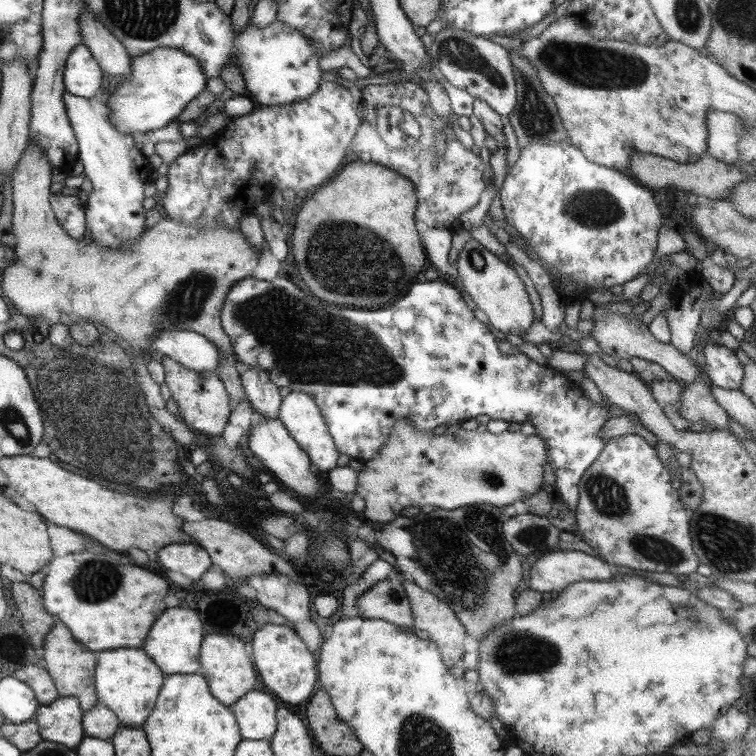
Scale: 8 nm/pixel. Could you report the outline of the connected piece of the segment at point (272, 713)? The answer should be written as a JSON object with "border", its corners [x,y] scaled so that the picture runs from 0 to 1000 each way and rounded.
{"border":[[[331,913],[302,937],[311,946],[323,979],[356,979],[365,968],[368,934],[352,915]]]}

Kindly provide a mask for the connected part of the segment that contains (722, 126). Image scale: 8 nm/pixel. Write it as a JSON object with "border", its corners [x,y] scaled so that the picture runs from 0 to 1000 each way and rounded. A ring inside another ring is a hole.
{"border":[[[938,144],[935,148],[935,202],[946,209],[946,212],[958,214],[959,217],[975,213],[979,208],[975,192],[979,190],[981,169],[984,169],[984,161],[979,156],[975,156],[975,152]]]}

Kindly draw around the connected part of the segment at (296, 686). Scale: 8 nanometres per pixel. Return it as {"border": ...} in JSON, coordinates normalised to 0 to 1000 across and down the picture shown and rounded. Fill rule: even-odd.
{"border":[[[353,825],[335,839],[332,852],[340,892],[344,892],[345,902],[356,917],[361,917],[374,930],[396,931],[414,915],[414,905],[422,894],[417,892],[417,873],[388,833],[377,831],[377,825]]]}

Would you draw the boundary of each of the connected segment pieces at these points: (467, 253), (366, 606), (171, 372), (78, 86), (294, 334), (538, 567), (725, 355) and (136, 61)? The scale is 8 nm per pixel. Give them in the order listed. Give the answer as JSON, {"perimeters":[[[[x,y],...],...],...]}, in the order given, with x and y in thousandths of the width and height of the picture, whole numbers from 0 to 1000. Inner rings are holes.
{"perimeters":[[[[622,316],[611,325],[601,352],[614,386],[631,405],[631,413],[640,419],[648,435],[664,444],[676,440],[687,446],[694,440],[705,426],[705,407],[689,370],[672,349],[634,319]]],[[[509,765],[484,778],[485,782],[475,790],[472,815],[509,819],[509,823],[525,828],[546,831],[549,819],[545,816],[544,798],[530,771]]],[[[218,470],[210,476],[217,487],[217,505],[222,511],[225,526],[235,536],[235,548],[245,562],[267,577],[291,577],[303,550],[303,526],[296,507],[283,492],[259,492]]],[[[110,57],[97,62],[87,77],[83,93],[85,119],[91,124],[120,130],[131,122],[136,103],[131,83]]],[[[365,366],[357,373],[349,373],[344,369],[324,368],[321,372],[315,372],[303,384],[302,392],[298,393],[295,409],[291,410],[291,426],[296,434],[298,443],[307,450],[307,463],[312,472],[312,479],[319,479],[324,484],[344,484],[352,489],[354,499],[361,507],[369,511],[381,511],[384,517],[398,517],[403,521],[413,522],[422,540],[423,546],[429,552],[429,558],[434,562],[435,574],[439,575],[439,583],[444,585],[444,595],[451,601],[480,611],[491,608],[496,599],[508,589],[513,581],[521,561],[529,554],[540,556],[550,569],[571,570],[575,563],[583,561],[602,561],[602,558],[611,558],[628,553],[628,550],[647,550],[649,556],[665,556],[665,558],[701,558],[708,565],[712,578],[716,578],[722,585],[725,612],[729,616],[733,628],[733,643],[739,652],[742,661],[749,667],[749,671],[759,677],[767,659],[766,638],[767,632],[778,622],[778,616],[784,614],[784,610],[796,598],[799,590],[803,587],[800,579],[794,578],[794,563],[800,557],[806,556],[804,540],[795,538],[792,534],[782,534],[779,529],[774,529],[763,513],[763,508],[753,500],[745,500],[742,495],[731,492],[731,487],[721,483],[713,483],[706,478],[700,476],[696,470],[687,466],[679,471],[679,458],[663,450],[655,450],[655,444],[634,426],[626,421],[623,410],[618,407],[618,402],[612,399],[612,394],[604,389],[602,381],[597,381],[597,376],[586,376],[586,369],[566,373],[557,370],[557,373],[548,374],[542,378],[540,389],[528,399],[522,399],[515,407],[507,410],[472,410],[472,407],[459,407],[459,405],[443,405],[435,399],[427,399],[425,405],[425,394],[414,393],[414,389],[403,389],[403,384],[398,384],[398,378],[393,378],[393,373],[388,373],[388,368]]],[[[750,728],[713,737],[700,754],[700,778],[708,783],[735,787],[766,769],[806,769],[812,757],[790,735]]],[[[938,451],[929,459],[933,472],[930,495],[940,508],[955,515],[980,511],[981,484],[978,464],[964,463],[964,458],[954,458]]],[[[212,62],[198,66],[187,74],[173,75],[175,90],[169,103],[156,110],[152,120],[143,128],[139,139],[148,147],[148,165],[163,175],[194,175],[205,169],[216,169],[224,164],[245,143],[250,132],[255,132],[271,116],[271,99],[266,94],[265,82],[258,75],[245,71],[245,67]]]]}

